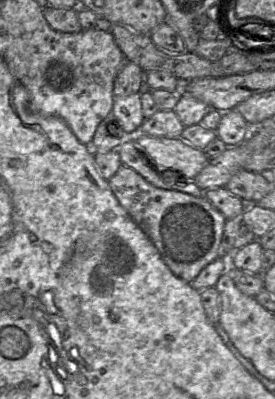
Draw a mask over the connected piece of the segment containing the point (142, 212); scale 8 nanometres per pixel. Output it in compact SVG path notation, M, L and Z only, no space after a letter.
M123 164L108 180L118 202L148 236L171 272L191 283L201 270L221 257L221 239L226 218L203 196L165 190L146 181Z

